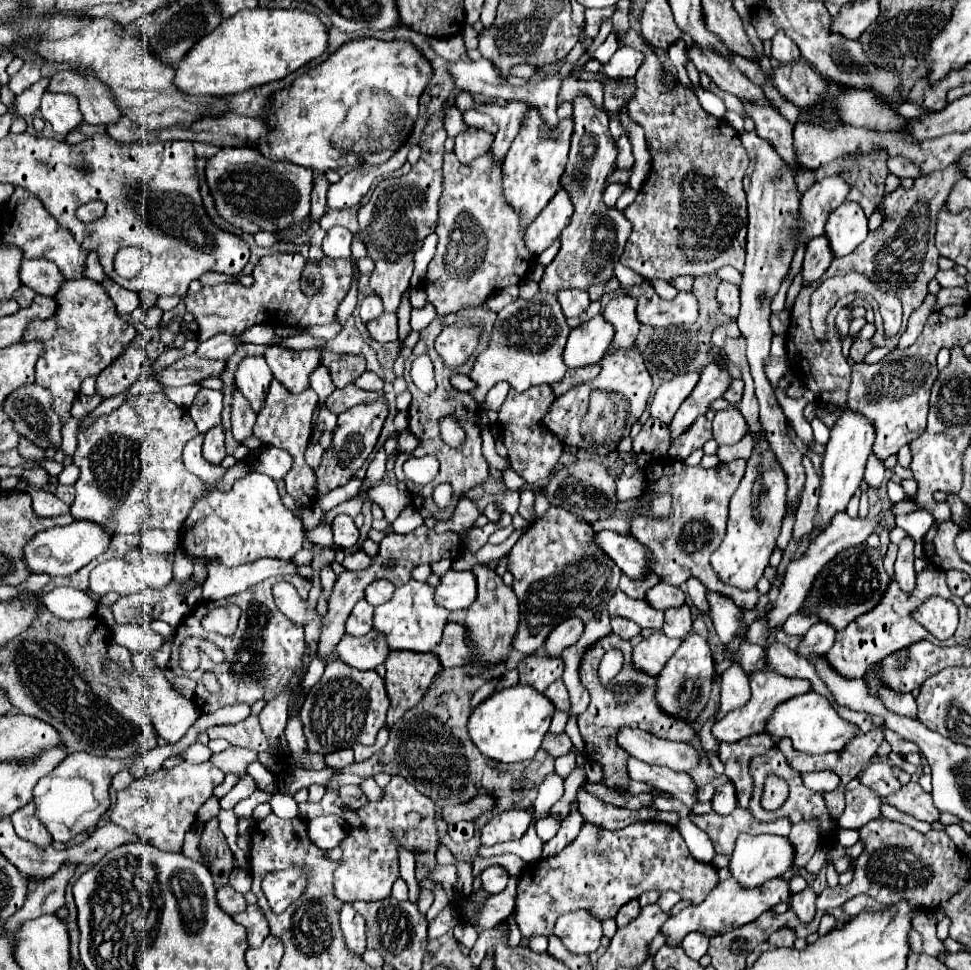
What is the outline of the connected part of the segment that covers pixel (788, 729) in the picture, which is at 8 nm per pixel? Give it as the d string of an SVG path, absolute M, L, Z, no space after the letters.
M806 692L800 694L798 698L790 698L788 702L782 702L782 706L774 710L770 722L766 724L766 732L770 732L774 742L788 736L794 748L804 754L828 754L842 750L842 746L846 746L850 738L858 736L858 726L846 722L844 718L838 718L838 712L834 710L834 706L830 706L828 698L822 698L822 694Z

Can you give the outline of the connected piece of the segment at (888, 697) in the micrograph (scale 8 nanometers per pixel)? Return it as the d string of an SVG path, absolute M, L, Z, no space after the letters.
M878 684L878 694L888 710L916 718L916 702L914 702L912 694L902 694L902 692L890 690L890 686L886 686L886 684Z

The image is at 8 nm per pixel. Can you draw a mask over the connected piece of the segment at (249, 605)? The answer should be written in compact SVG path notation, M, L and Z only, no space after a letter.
M290 574L290 576L274 576L268 578L266 582L258 582L256 586L252 586L250 590L236 594L234 596L234 604L242 610L240 622L238 622L238 630L234 632L234 636L220 636L220 634L200 634L194 632L190 622L180 622L180 626L176 628L174 634L174 642L170 646L172 654L170 654L170 670L174 674L184 674L178 672L178 646L186 636L202 636L208 640L214 640L216 646L220 646L220 650L224 652L226 660L222 664L218 664L218 668L212 668L220 680L222 690L218 694L208 694L204 690L202 684L196 686L194 692L194 702L198 706L200 712L210 714L216 712L218 708L222 708L222 704L254 704L258 700L266 700L270 702L272 698L280 696L286 692L290 678L294 674L300 672L300 680L298 684L290 690L290 700L288 700L288 716L292 716L296 710L300 710L302 702L304 702L304 690L302 690L302 680L306 676L306 668L302 666L302 656L306 650L306 640L304 640L304 628L296 626L294 622L290 622L276 606L274 596L272 596L272 586L280 580L286 580L290 584L296 586L296 590L300 592L300 596L308 596L310 592L310 582L306 578L302 578L300 574Z

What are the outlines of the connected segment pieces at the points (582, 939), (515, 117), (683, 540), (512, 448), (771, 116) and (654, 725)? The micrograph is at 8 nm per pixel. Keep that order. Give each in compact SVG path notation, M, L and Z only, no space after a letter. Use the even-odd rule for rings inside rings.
M578 910L560 916L554 932L562 938L572 954L590 954L600 946L602 922L588 910Z
M510 100L500 107L494 105L494 102L486 102L486 106L476 108L480 112L492 116L495 123L498 124L498 138L494 138L492 154L498 162L502 162L506 156L506 150L510 148L514 136L520 130L520 122L522 122L524 114L528 112L528 108L522 100Z
M672 458L652 460L646 468L648 488L644 488L644 496L658 492L672 492L674 514L670 516L670 520L648 520L644 516L636 516L632 520L630 534L652 550L650 552L650 558L654 562L652 570L662 578L662 582L680 586L682 582L686 582L686 578L696 576L708 590L726 594L736 602L736 606L750 610L758 604L760 598L758 588L754 586L750 590L738 590L736 586L722 582L718 574L710 570L710 554L720 546L722 538L726 536L728 504L744 476L745 469L746 460L718 464L708 470L704 470L702 466L688 466L676 460L672 462Z
M550 384L534 386L526 392L510 390L498 412L498 422L502 426L502 442L508 448L510 466L528 484L534 484L534 482L546 478L554 470L554 466L558 464L558 458L564 452L562 440L554 432L546 430L546 426L542 424L542 418L546 416L546 412L550 410L554 400L556 400L556 396L552 394Z
M744 104L744 108L746 108L746 116L750 116L756 122L758 136L768 138L778 150L778 154L784 158L784 162L794 168L796 150L792 140L792 124L778 110L762 108L756 104Z
M616 634L602 638L586 652L586 656L582 660L582 668L580 668L580 680L582 680L584 688L590 692L590 704L588 704L586 712L578 718L580 734L584 740L584 752L586 752L588 760L602 766L602 772L604 772L602 784L614 792L626 794L628 792L626 786L630 782L630 776L626 776L626 760L630 760L630 754L626 754L626 750L622 750L616 742L618 730L622 726L640 728L644 732L650 732L650 734L662 736L662 738L670 738L670 740L692 740L696 736L692 722L682 722L682 718L670 718L670 714L662 714L662 710L658 710L658 702L654 702L656 676L640 674L640 670L634 670L632 646L630 646L630 642L618 638ZM610 648L618 648L624 652L624 668L618 672L618 676L608 686L604 686L598 676L598 666L600 666L604 652L608 652Z

